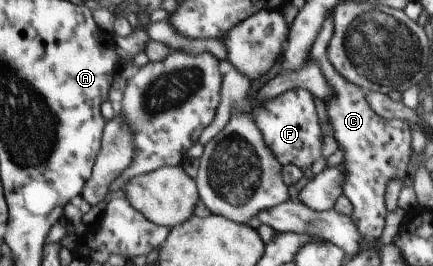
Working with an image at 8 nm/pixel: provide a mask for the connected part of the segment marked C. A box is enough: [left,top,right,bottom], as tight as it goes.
[308,16,411,242]

